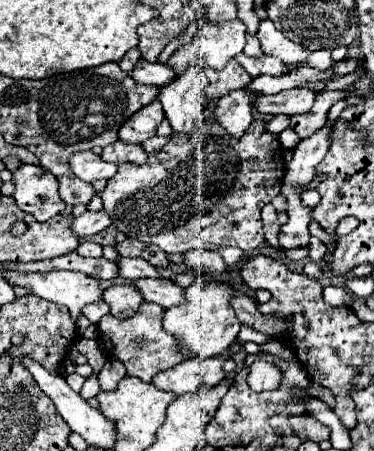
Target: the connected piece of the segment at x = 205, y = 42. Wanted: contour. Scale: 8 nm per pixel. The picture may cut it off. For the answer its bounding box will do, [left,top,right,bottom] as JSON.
[167,19,247,79]

